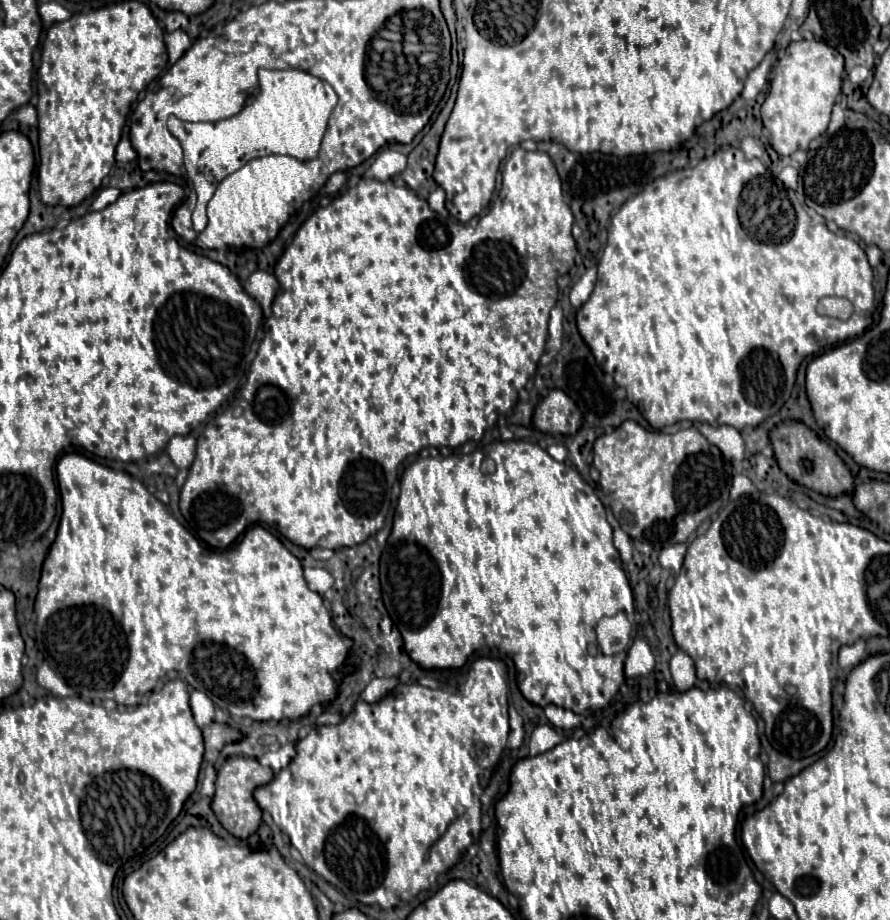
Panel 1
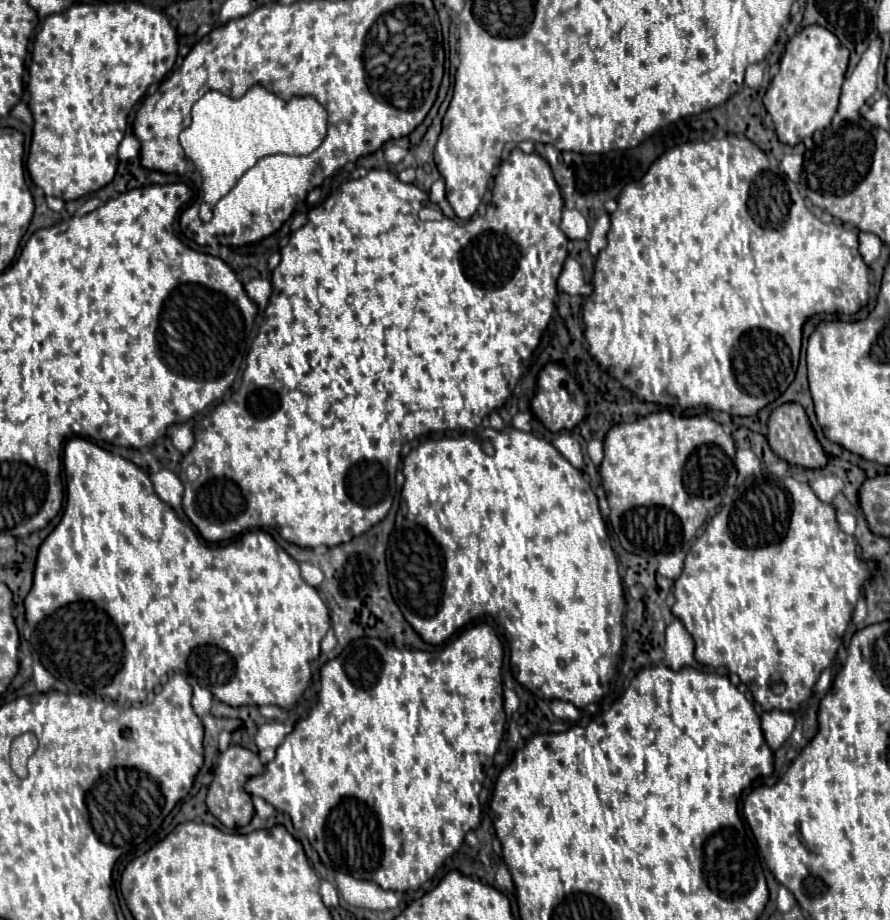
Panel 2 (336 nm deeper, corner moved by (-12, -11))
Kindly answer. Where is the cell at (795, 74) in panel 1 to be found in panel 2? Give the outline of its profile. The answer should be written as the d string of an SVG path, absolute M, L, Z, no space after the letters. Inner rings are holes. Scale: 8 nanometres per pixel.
M806 25L800 33L790 37L780 59L780 69L764 95L764 107L772 115L776 135L782 143L796 145L814 131L830 125L838 109L846 67L848 49L826 27Z

